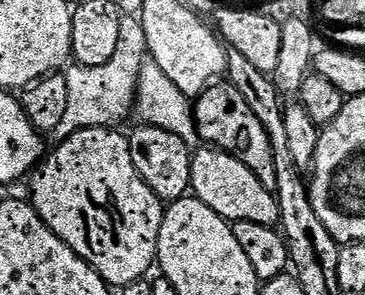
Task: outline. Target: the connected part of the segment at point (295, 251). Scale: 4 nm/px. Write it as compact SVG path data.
M228 45L225 49L226 73L230 83L234 85L248 106L255 112L258 120L263 123L265 131L268 132L272 142L273 159L276 166L275 193L280 204L281 221L283 233L289 243L289 253L297 269L301 262L317 262L317 266L325 266L325 274L334 270L333 278L338 276L338 252L340 245L334 240L330 233L323 227L322 221L315 215L313 202L309 198L306 181L300 177L300 171L295 166L291 150L287 142L287 132L284 124L284 113L277 90L268 75L258 72L253 64L246 59L233 46Z

